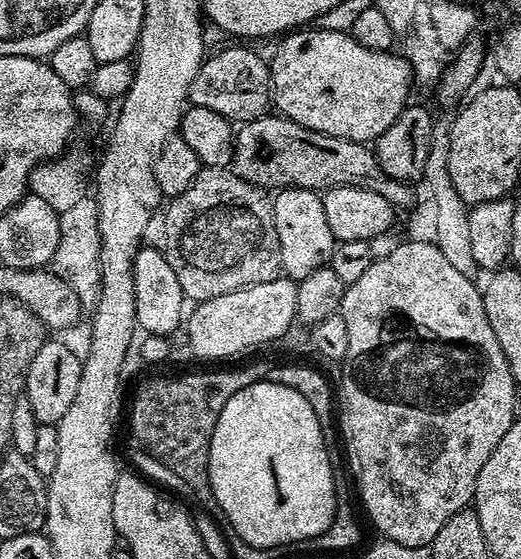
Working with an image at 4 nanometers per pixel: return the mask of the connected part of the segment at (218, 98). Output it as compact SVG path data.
M233 43L230 49L221 49L218 53L210 52L205 62L199 67L199 75L195 75L195 83L191 83L188 100L199 107L207 107L211 111L223 115L228 121L244 123L266 116L271 109L271 86L269 84L270 62L265 61L253 49L244 49L244 44Z

